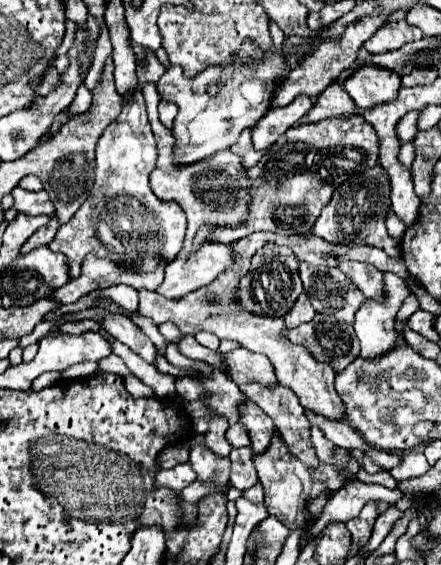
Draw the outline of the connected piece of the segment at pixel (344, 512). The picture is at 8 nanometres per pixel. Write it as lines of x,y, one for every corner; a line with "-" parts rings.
358,478
348,480
342,488
336,490
336,494
332,494
332,498
328,500
322,516
316,520
314,528
312,528
312,539
318,532
322,532
324,526
328,526
330,522
348,522
350,518
360,514
360,508
368,502
368,500
382,500
382,502
390,502
394,504
398,498
402,496
400,490
388,490
384,486
374,486
374,484
364,484

